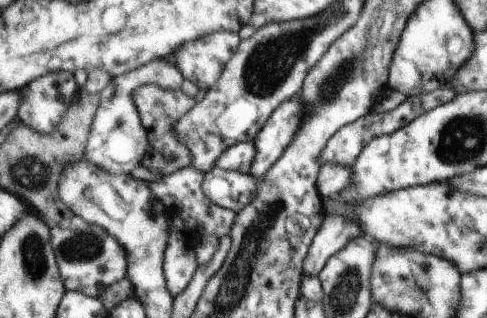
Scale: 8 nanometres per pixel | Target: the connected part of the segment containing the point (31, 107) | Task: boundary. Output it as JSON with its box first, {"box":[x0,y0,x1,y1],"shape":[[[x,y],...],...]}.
{"box":[18,71,78,135],"shape":[[[55,71],[34,79],[18,90],[21,92],[19,120],[41,135],[49,135],[63,119],[78,87],[69,71]]]}

